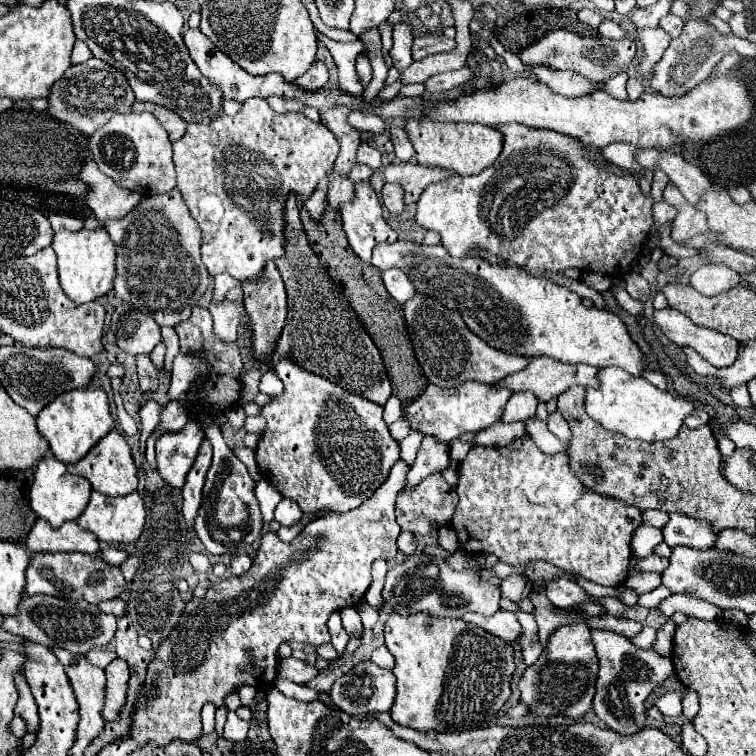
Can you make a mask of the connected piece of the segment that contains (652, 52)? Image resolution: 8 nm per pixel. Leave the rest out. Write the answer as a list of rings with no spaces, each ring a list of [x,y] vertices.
[[[661,27],[637,29],[637,35],[639,35],[639,43],[643,45],[643,57],[635,73],[637,73],[637,79],[647,79],[647,77],[653,77],[653,67],[663,57],[665,49],[671,43],[671,37]]]

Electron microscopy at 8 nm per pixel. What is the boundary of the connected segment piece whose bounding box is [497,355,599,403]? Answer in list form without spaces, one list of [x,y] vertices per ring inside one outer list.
[[[533,357],[531,363],[497,383],[497,387],[505,387],[511,393],[531,391],[537,401],[547,403],[549,399],[561,395],[573,385],[597,385],[597,367],[591,365],[561,365],[551,357]]]

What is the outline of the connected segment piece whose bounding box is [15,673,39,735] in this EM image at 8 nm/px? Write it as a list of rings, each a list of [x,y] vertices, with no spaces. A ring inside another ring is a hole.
[[[17,673],[15,677],[15,685],[19,691],[19,701],[15,705],[15,715],[21,717],[27,723],[27,731],[29,733],[39,733],[39,713],[37,713],[37,705],[33,701],[33,695],[29,691],[29,685],[25,681],[25,677],[21,677],[21,673]]]

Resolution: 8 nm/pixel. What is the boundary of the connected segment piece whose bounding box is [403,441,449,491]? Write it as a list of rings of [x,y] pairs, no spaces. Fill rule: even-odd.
[[[423,441],[415,457],[415,463],[411,465],[407,473],[407,483],[403,491],[417,487],[427,475],[443,471],[447,467],[449,467],[449,445],[437,445],[435,441]]]

